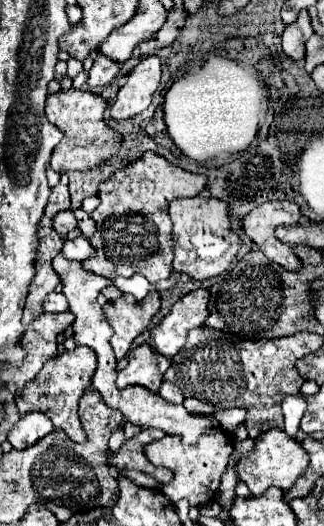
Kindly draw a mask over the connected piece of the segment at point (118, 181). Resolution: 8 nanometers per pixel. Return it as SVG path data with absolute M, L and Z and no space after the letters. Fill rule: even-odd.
M146 151L140 159L128 163L100 183L100 205L90 213L96 231L88 239L96 253L84 259L82 265L110 281L116 277L132 277L134 273L144 275L150 283L168 279L172 275L172 221L168 219L168 203L180 197L194 197L204 187L204 175L188 173L170 165L164 157Z

